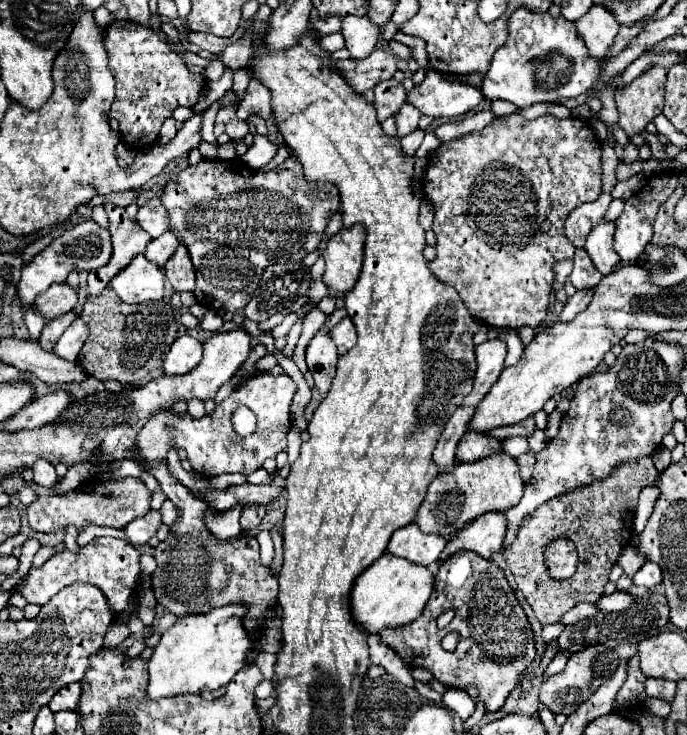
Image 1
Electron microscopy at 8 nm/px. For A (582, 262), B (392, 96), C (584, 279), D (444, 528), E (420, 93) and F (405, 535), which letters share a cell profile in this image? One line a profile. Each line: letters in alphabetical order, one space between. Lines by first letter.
A C
B
D
E
F

